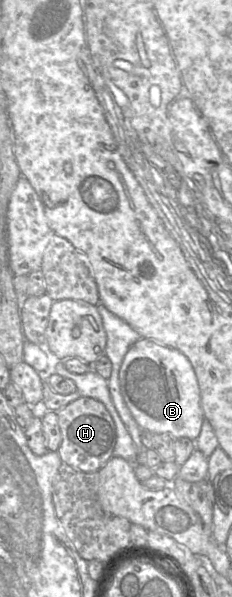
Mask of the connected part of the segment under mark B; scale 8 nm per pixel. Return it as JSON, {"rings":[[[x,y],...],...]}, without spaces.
{"rings":[[[141,338],[124,356],[119,370],[124,401],[141,430],[195,441],[205,419],[198,378],[188,357],[156,340]]]}

